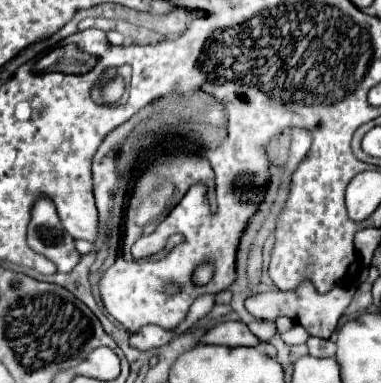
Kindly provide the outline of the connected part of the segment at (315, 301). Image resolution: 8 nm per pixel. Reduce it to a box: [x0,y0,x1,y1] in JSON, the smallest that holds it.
[246,283,356,339]

